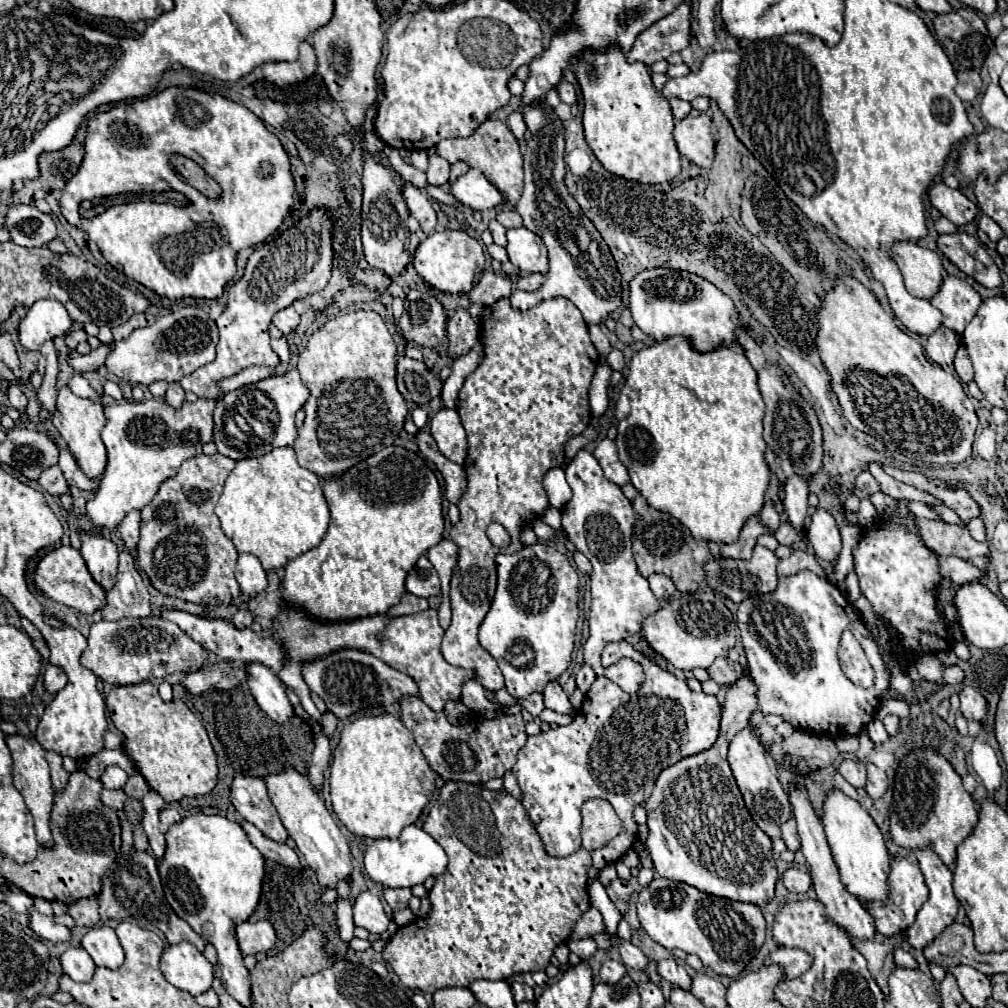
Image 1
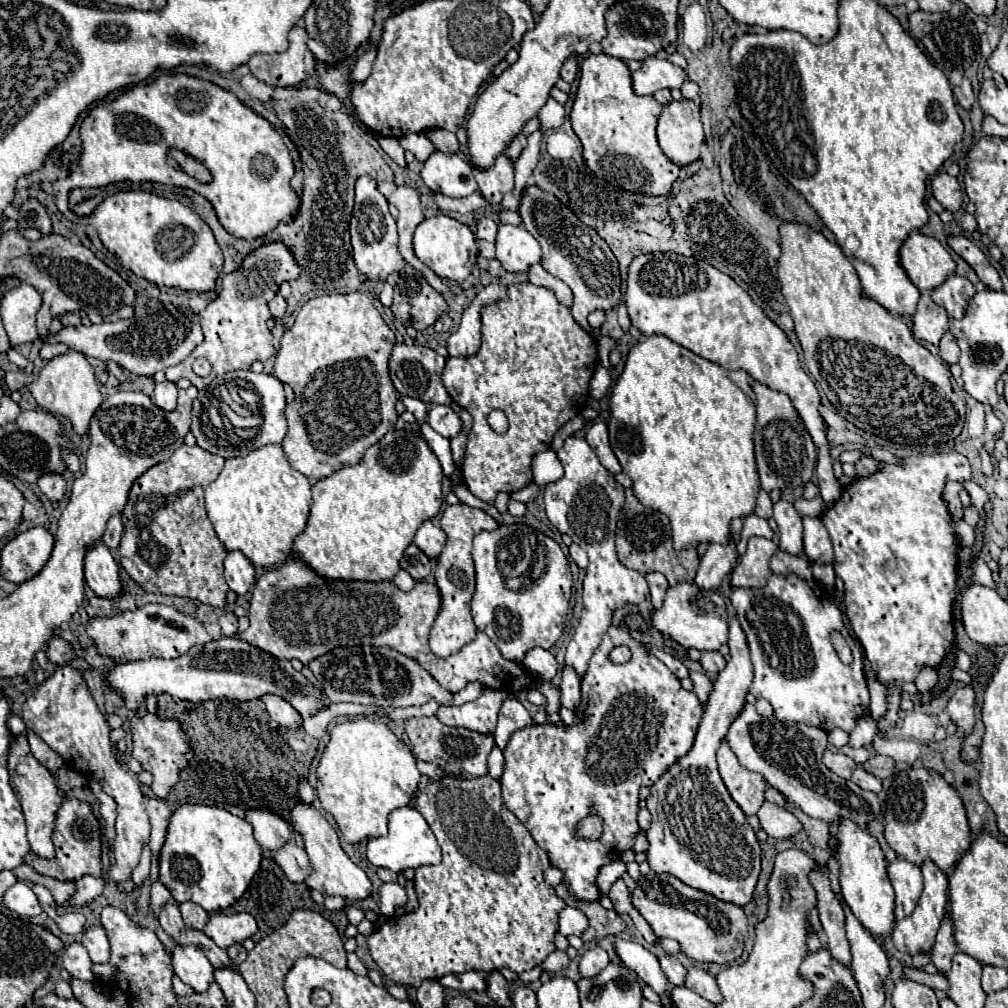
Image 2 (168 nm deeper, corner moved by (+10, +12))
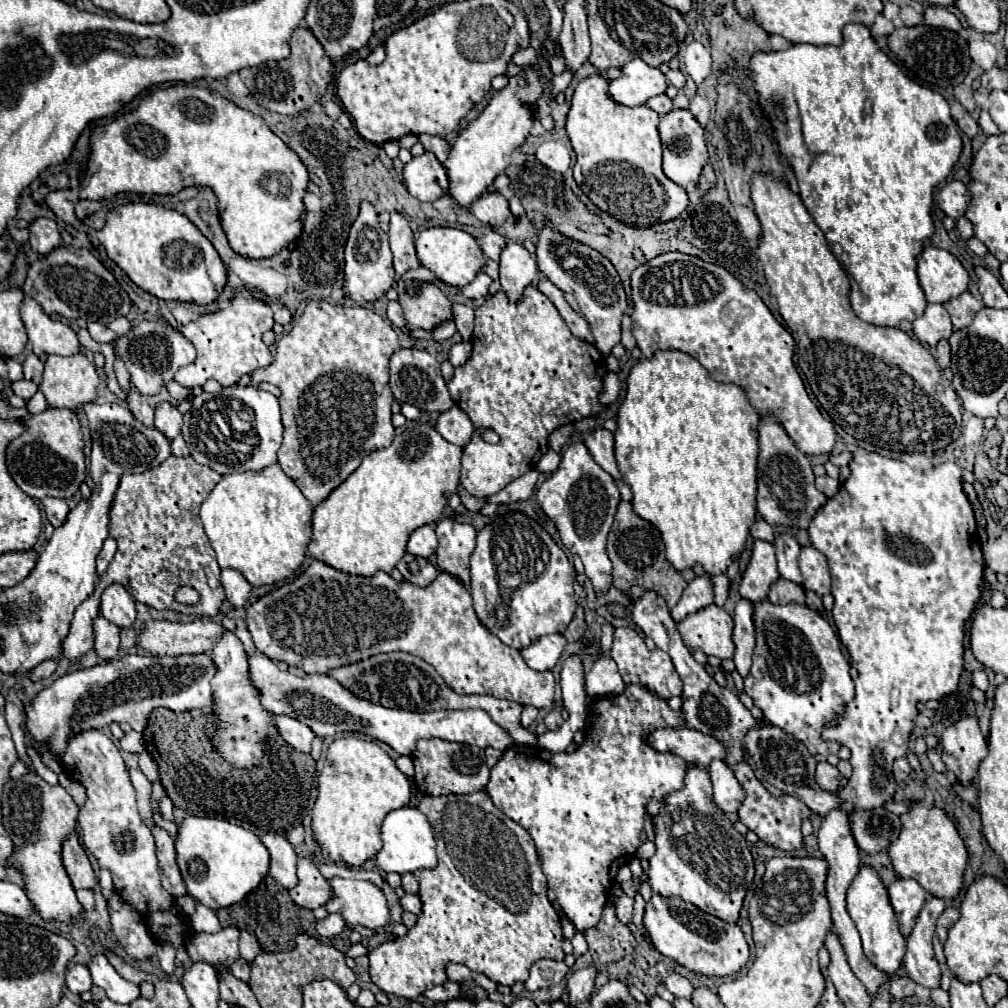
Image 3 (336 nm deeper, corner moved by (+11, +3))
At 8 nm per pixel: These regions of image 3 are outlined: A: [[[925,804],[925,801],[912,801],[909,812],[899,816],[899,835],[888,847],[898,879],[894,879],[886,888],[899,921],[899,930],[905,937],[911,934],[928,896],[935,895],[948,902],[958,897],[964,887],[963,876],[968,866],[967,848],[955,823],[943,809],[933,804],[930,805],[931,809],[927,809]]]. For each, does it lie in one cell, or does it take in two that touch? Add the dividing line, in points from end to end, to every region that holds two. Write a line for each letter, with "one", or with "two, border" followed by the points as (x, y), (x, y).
A: two, border (898, 877), (912, 878), (928, 895)

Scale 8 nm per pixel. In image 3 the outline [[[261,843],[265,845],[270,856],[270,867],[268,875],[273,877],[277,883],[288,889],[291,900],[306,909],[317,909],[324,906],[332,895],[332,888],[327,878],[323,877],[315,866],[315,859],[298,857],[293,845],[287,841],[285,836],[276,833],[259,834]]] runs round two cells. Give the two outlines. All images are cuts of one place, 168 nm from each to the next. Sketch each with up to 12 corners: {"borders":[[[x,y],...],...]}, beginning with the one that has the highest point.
{"borders":[[[259,834],[270,856],[268,875],[291,889],[298,854],[285,836]],[[298,857],[291,900],[306,909],[324,906],[332,888],[315,859]]]}

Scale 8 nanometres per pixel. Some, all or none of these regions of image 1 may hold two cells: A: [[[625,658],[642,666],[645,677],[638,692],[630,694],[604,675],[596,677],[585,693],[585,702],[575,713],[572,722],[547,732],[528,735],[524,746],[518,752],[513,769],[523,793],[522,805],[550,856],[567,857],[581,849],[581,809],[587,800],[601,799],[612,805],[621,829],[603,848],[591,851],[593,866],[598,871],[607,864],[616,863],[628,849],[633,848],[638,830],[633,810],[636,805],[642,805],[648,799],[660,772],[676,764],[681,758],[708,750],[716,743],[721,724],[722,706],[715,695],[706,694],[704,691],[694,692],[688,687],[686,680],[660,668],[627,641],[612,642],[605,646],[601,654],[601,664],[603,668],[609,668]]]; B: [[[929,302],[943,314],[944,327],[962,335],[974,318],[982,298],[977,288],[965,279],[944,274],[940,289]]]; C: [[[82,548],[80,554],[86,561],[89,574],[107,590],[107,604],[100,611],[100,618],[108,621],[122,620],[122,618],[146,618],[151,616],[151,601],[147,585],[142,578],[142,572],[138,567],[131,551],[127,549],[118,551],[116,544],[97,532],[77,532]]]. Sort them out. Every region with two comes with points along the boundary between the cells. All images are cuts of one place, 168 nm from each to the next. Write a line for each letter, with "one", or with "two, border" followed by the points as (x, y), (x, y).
A: one
B: one
C: two, border (119, 551), (115, 580), (109, 591)

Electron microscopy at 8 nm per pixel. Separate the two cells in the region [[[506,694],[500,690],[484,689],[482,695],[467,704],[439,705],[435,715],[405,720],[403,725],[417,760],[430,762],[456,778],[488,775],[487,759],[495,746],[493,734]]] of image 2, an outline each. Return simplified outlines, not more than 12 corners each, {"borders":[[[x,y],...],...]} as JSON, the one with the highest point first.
{"borders":[[[484,689],[467,704],[439,705],[445,726],[493,735],[506,694]],[[435,715],[403,723],[417,760],[456,778],[488,775],[493,735]]]}

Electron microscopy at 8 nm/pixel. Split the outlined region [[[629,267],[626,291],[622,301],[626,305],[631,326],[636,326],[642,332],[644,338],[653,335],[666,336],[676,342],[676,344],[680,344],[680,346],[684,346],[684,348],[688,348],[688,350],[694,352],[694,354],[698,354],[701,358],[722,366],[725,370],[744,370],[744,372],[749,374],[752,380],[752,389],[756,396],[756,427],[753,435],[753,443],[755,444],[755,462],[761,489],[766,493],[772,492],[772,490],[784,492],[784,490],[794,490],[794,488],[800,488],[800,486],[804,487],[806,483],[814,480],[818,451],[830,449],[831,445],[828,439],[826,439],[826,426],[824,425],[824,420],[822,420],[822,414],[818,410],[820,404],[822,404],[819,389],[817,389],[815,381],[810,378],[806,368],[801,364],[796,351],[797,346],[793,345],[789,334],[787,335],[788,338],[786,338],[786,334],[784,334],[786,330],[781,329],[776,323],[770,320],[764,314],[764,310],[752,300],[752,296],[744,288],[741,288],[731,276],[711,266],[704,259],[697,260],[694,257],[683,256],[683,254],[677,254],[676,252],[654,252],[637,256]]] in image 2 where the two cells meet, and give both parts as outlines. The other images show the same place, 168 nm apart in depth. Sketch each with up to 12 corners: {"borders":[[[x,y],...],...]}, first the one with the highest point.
{"borders":[[[641,254],[622,301],[666,336],[785,393],[818,451],[821,395],[786,330],[731,276]],[[752,381],[760,487],[814,480],[818,449],[785,393]]]}

